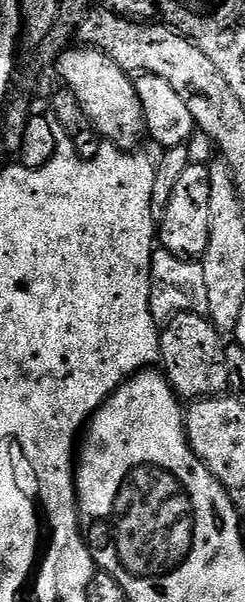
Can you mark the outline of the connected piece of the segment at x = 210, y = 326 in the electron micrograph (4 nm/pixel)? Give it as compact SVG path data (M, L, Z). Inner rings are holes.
M180 312L160 329L160 333L161 359L159 364L178 397L192 402L222 395L229 388L225 365L226 341L212 320L197 312Z

